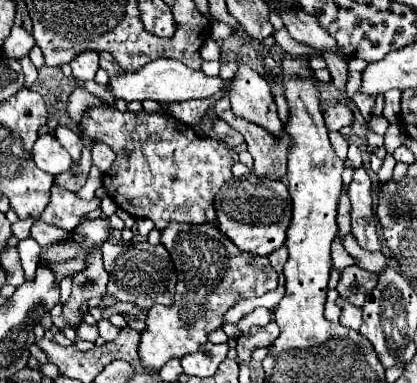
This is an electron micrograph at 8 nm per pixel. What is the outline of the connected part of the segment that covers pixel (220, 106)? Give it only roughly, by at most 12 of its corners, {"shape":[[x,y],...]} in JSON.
{"shape":[[228,97],[212,107],[218,119],[244,135],[256,175],[286,173],[286,137],[228,111]]}

